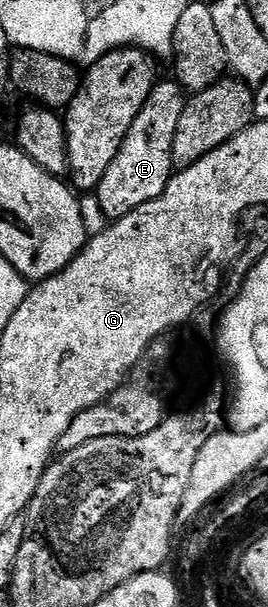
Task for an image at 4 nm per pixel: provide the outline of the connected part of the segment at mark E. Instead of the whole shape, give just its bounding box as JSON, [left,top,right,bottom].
[96,79,188,221]

